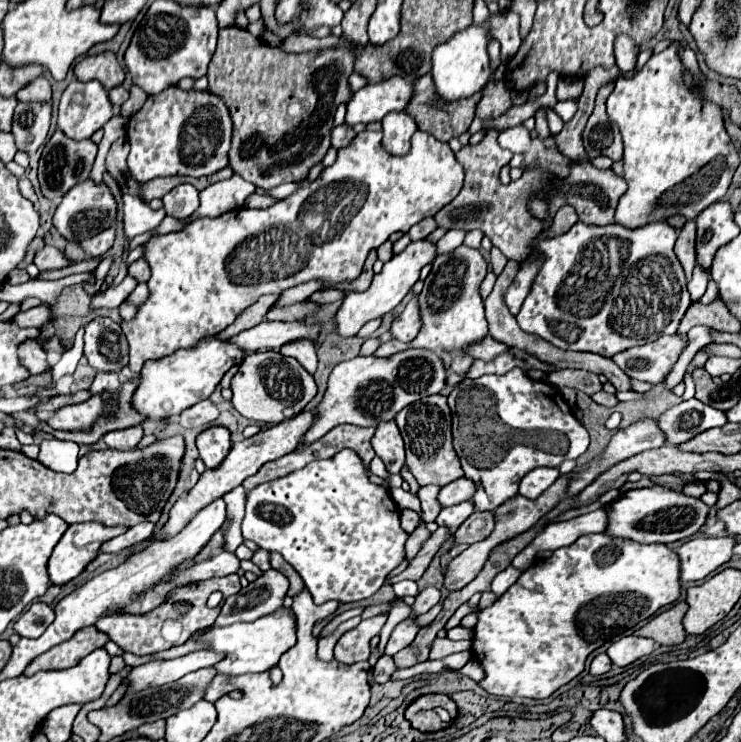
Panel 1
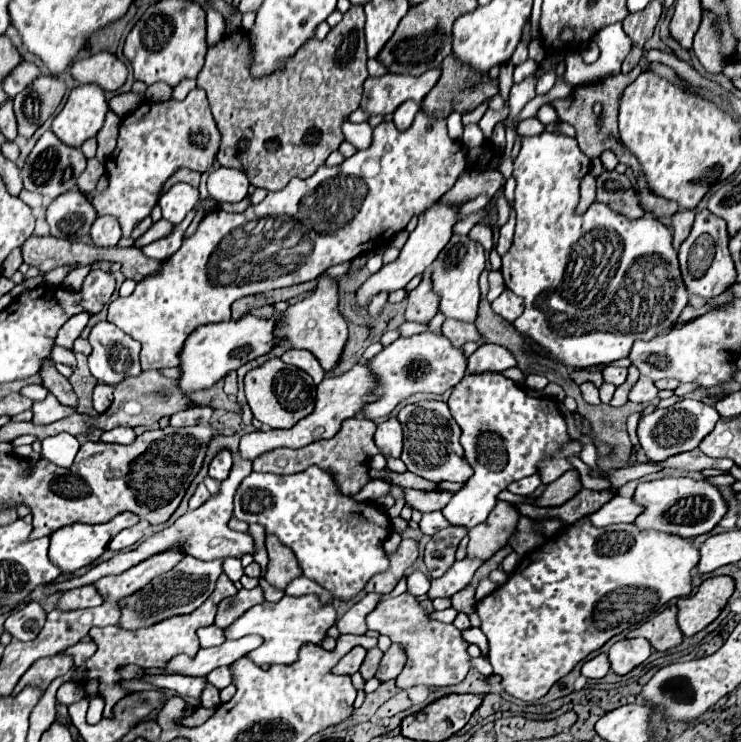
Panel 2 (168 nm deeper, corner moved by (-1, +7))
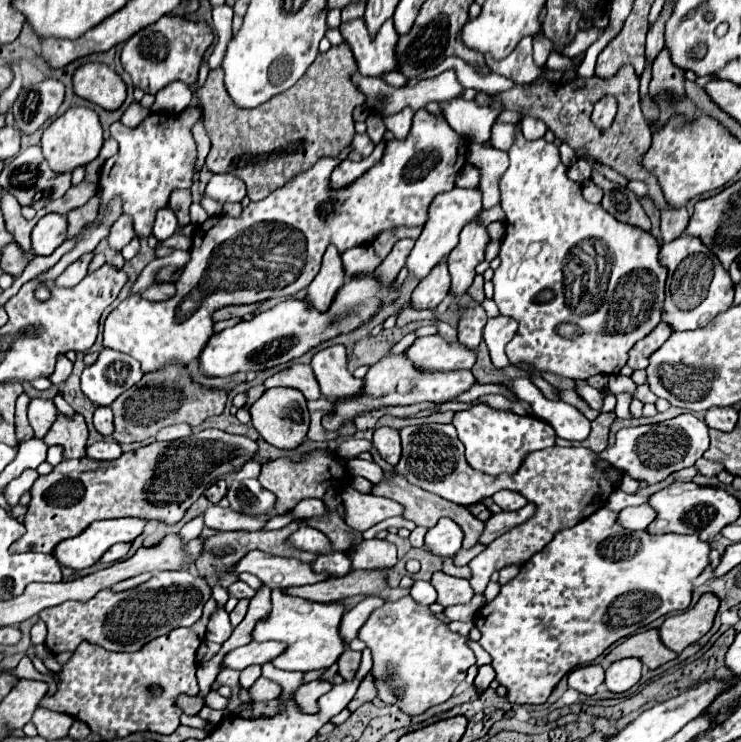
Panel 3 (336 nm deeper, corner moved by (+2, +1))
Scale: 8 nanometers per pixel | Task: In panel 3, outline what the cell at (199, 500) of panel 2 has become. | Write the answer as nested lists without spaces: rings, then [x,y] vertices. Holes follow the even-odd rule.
[[[203,514],[194,518],[193,520],[186,523],[180,530],[180,536],[183,538],[183,542],[187,544],[189,540],[196,538],[200,535],[204,528]]]

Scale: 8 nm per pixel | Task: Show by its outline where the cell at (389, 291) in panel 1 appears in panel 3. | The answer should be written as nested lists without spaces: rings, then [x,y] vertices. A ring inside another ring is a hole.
[[[455,188],[445,194],[437,194],[433,202],[429,204],[429,216],[427,222],[423,224],[423,232],[417,238],[411,254],[407,256],[405,266],[409,268],[409,274],[417,280],[425,278],[447,254],[455,248],[459,242],[459,232],[467,222],[475,218],[475,214],[481,212],[481,190],[479,188]]]

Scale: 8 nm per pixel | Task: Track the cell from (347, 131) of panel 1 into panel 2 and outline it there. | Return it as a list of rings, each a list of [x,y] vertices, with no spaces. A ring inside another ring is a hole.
[[[346,122],[342,126],[346,142],[350,142],[352,146],[356,146],[358,150],[364,150],[372,144],[372,126],[370,124],[354,124],[354,122]]]

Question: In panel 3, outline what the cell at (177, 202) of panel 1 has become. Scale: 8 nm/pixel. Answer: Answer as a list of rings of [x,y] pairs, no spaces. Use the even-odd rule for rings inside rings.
[[[165,206],[157,212],[157,218],[155,218],[155,226],[153,226],[153,234],[157,240],[165,240],[169,236],[175,234],[179,222],[177,222],[177,216],[173,214],[171,206]]]

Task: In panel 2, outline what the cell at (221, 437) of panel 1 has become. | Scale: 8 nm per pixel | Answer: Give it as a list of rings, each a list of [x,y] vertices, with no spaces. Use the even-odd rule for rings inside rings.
[[[224,450],[224,452],[220,452],[220,454],[212,460],[208,476],[214,478],[214,480],[220,480],[220,482],[222,482],[222,480],[226,480],[230,468],[232,468],[232,454],[230,454],[228,450]]]

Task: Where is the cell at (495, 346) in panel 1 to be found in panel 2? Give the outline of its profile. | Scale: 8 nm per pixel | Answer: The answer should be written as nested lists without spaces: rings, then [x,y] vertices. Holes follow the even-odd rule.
[[[446,320],[444,324],[442,324],[442,334],[446,334],[446,336],[452,336],[452,344],[454,346],[464,346],[466,342],[470,342],[470,340],[474,340],[474,342],[478,342],[480,340],[480,334],[478,334],[478,330],[476,330],[476,326],[474,324],[462,324],[460,320]]]

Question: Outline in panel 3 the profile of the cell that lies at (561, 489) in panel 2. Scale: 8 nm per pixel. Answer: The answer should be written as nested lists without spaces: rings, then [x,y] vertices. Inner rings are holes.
[[[525,504],[521,510],[515,510],[515,512],[499,512],[495,516],[491,516],[487,522],[485,522],[485,532],[481,534],[479,542],[481,544],[491,544],[495,538],[499,538],[501,534],[509,532],[511,528],[527,522],[531,516],[535,514],[535,504]]]

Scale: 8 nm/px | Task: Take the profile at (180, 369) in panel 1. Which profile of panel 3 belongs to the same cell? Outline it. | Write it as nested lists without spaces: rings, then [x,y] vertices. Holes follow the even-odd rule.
[[[371,272],[359,274],[345,282],[343,290],[335,296],[331,308],[323,314],[307,308],[303,300],[285,300],[275,308],[253,316],[251,320],[241,320],[233,328],[225,328],[213,334],[199,354],[199,372],[205,376],[233,376],[237,372],[259,372],[271,366],[285,364],[293,358],[303,356],[313,346],[319,346],[321,342],[335,338],[337,334],[349,332],[359,324],[369,322],[377,308],[383,302],[391,302],[395,296],[397,294],[391,288],[379,290],[379,286],[375,286],[375,274]]]

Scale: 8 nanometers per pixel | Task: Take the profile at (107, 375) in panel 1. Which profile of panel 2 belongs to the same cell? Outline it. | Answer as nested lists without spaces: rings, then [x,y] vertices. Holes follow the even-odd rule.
[[[98,384],[96,388],[94,388],[94,408],[96,408],[96,412],[98,414],[102,414],[102,412],[106,412],[106,408],[110,408],[110,404],[112,404],[112,386],[108,386],[108,384]]]

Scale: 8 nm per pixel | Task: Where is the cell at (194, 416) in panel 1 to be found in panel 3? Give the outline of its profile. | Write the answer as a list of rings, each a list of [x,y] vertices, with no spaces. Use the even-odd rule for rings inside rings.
[[[173,424],[163,428],[155,438],[157,440],[177,440],[181,436],[189,436],[191,434],[191,426],[189,424]]]

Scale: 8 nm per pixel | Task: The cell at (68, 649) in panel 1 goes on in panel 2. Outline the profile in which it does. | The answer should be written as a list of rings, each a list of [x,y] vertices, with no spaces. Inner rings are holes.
[[[54,654],[54,656],[42,658],[42,660],[38,660],[38,662],[34,662],[30,670],[24,672],[22,680],[16,684],[16,688],[14,688],[12,694],[16,696],[18,692],[22,692],[22,688],[26,688],[26,686],[30,686],[30,684],[34,684],[36,688],[46,690],[54,678],[64,676],[70,668],[72,668],[72,658],[70,658],[70,656]]]

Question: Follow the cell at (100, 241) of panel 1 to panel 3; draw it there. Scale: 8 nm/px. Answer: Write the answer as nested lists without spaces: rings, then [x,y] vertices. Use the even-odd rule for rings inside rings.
[[[125,214],[119,216],[119,220],[109,228],[107,234],[107,242],[113,250],[121,250],[127,242],[131,242],[131,238],[135,238],[133,226],[131,226],[131,218],[127,218]]]

